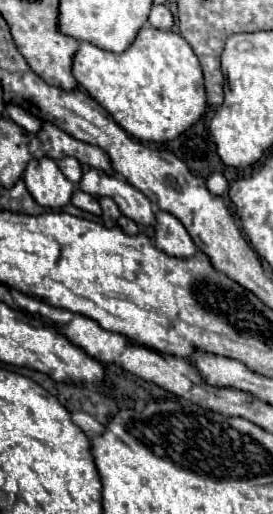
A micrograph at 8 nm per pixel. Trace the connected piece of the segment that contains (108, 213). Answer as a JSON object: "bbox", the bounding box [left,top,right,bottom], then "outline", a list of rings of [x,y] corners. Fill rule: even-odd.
{"bbox":[99,198,121,228],"outline":[[[99,198],[99,204],[103,208],[103,224],[107,228],[113,228],[117,224],[117,218],[121,216],[117,204],[111,200],[111,198]]]}

